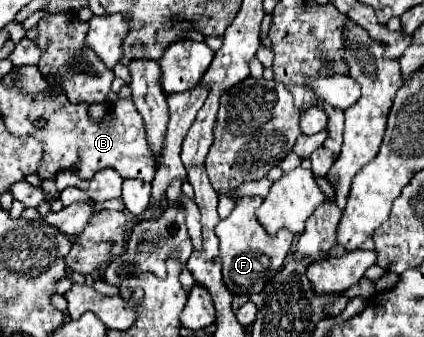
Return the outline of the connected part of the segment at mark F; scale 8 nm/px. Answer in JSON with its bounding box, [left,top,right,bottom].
[216,196,294,294]

